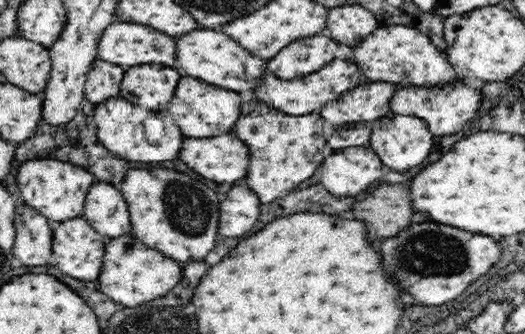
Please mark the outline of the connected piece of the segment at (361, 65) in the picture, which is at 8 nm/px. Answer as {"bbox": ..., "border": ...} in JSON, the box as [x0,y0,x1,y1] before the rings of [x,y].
{"bbox":[353,25,457,87],"border":[[[379,25],[353,48],[354,64],[363,78],[369,81],[385,81],[397,86],[427,87],[444,85],[457,80],[455,69],[447,60],[445,51],[435,48],[429,36],[407,26]]]}

